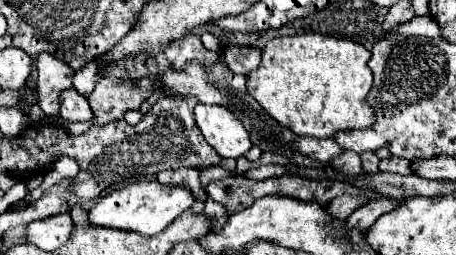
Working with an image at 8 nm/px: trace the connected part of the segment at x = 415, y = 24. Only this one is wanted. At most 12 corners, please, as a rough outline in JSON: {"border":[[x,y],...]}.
{"border":[[432,16],[412,18],[410,24],[392,28],[390,34],[440,36]]}

